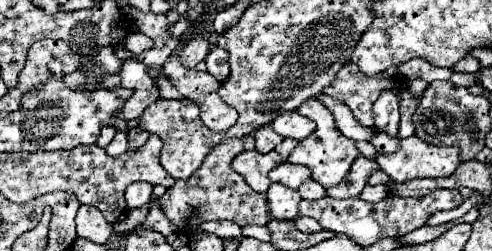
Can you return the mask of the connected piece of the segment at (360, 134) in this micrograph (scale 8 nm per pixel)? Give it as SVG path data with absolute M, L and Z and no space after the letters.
M320 94L320 102L334 114L336 118L336 126L342 130L344 136L352 138L352 140L372 140L380 130L374 126L362 126L360 122L356 122L352 110L348 106L344 106L344 102L338 102L332 96Z

